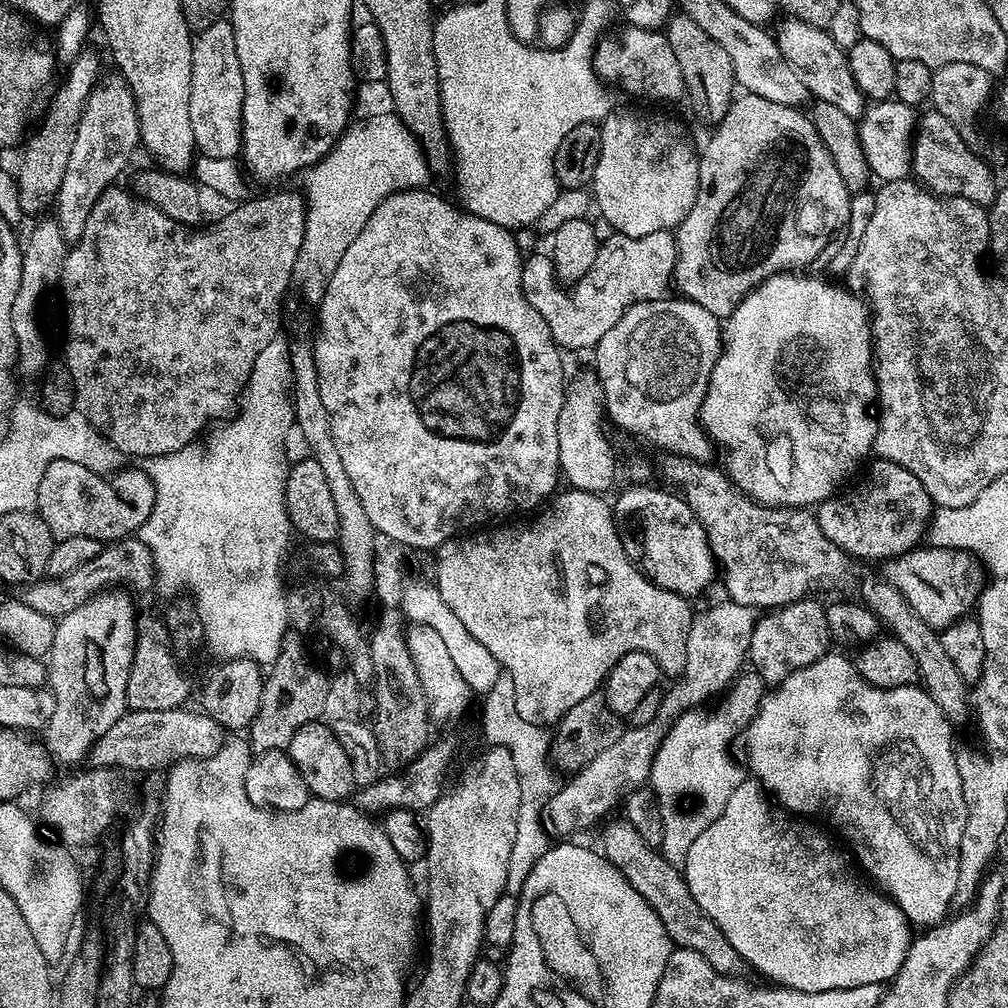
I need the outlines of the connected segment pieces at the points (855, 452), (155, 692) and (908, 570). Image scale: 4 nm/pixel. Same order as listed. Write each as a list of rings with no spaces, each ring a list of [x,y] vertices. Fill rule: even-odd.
[[[784,270],[780,275],[772,276],[768,280],[764,280],[756,289],[750,294],[746,294],[737,304],[732,313],[723,321],[722,324],[722,347],[720,349],[720,357],[714,366],[714,370],[710,374],[710,382],[706,390],[706,398],[700,407],[700,422],[705,432],[708,434],[709,440],[713,445],[724,447],[724,464],[726,475],[736,487],[742,489],[751,500],[756,501],[757,504],[767,504],[770,508],[807,508],[811,509],[813,506],[818,506],[824,500],[828,500],[831,496],[837,495],[840,483],[859,466],[863,465],[869,459],[870,453],[873,451],[876,443],[876,421],[877,417],[874,415],[874,405],[876,404],[876,377],[874,375],[874,345],[872,342],[872,321],[868,311],[867,303],[859,295],[856,296],[852,292],[847,292],[844,288],[835,288],[828,280],[819,280],[816,276],[804,276],[808,274],[801,274],[796,270]]]
[[[141,615],[136,622],[136,645],[126,682],[128,708],[138,710],[170,710],[181,707],[188,696],[188,680],[180,669],[180,661],[168,642],[168,629],[163,619]]]
[[[917,546],[911,552],[889,559],[884,566],[884,579],[899,590],[910,610],[914,610],[914,614],[918,614],[926,626],[937,630],[943,630],[955,620],[965,619],[971,613],[968,611],[977,607],[986,584],[986,572],[980,561],[960,548]]]

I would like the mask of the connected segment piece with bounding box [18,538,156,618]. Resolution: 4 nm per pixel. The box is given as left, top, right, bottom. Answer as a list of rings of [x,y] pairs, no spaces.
[[[125,538],[101,547],[98,558],[90,558],[90,562],[78,566],[78,570],[70,570],[70,574],[48,576],[23,585],[19,589],[18,599],[40,614],[59,618],[70,614],[70,610],[76,610],[91,596],[98,596],[105,590],[112,590],[117,586],[128,590],[153,587],[155,579],[156,567],[152,551],[139,538]]]

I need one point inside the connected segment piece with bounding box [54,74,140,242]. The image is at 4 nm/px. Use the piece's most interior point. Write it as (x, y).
(108, 132)

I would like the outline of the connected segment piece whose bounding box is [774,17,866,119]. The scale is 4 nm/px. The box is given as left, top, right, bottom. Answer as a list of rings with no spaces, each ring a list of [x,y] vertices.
[[[796,17],[784,20],[778,30],[775,29],[776,42],[789,64],[799,72],[811,97],[839,107],[852,118],[859,119],[863,116],[866,97],[850,74],[847,53],[834,43],[829,31],[812,27]]]

